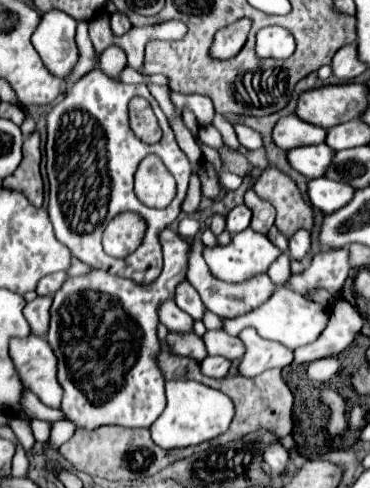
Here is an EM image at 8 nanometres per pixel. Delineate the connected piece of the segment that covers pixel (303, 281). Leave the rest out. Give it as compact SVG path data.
M347 249L317 253L301 273L291 273L283 287L303 295L305 299L311 299L311 293L317 289L325 289L335 297L349 273L347 257Z

